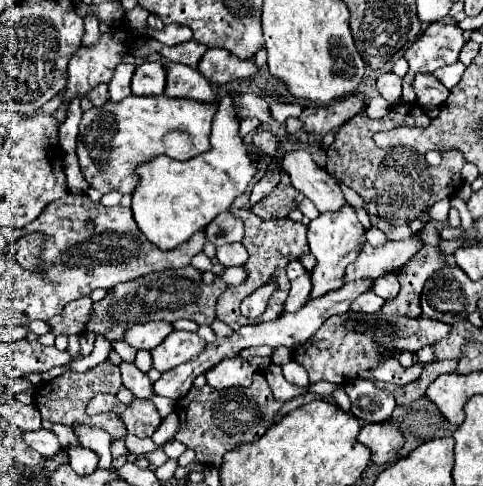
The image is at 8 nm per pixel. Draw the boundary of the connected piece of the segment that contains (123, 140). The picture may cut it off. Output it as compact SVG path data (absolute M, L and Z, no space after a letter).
M166 94L160 96L128 96L120 102L106 102L104 106L94 106L92 110L84 112L80 120L80 132L76 138L76 154L80 162L80 170L88 184L102 194L108 194L112 190L120 194L132 194L136 178L134 168L146 160L152 160L160 154L172 156L174 160L190 160L206 150L210 150L210 128L212 128L212 116L216 112L218 104L202 104L194 100L176 100L168 98Z

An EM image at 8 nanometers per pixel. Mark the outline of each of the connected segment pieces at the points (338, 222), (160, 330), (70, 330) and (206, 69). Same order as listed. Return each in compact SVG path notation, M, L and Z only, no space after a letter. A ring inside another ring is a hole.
M346 204L340 212L326 212L326 214L320 214L316 220L310 220L306 236L308 236L310 252L316 256L316 266L312 270L310 298L320 298L332 290L338 290L344 284L342 276L344 276L346 266L356 260L358 248L366 242L364 228L358 222L352 206Z
M150 322L150 324L136 324L126 332L126 342L136 350L152 350L156 348L170 332L172 324L166 322Z
M88 296L68 302L60 314L56 314L54 318L48 320L52 334L54 336L58 336L58 334L66 334L66 336L78 334L80 336L82 332L86 332L86 324L90 320L90 310L92 310L92 300Z
M208 50L198 62L198 72L210 80L210 84L226 84L236 78L248 78L256 72L254 60L238 60L226 50Z

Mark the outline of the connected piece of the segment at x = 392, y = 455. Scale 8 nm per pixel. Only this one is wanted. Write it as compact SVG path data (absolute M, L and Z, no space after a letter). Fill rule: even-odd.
M390 418L386 422L362 426L358 442L368 446L372 450L372 462L382 466L396 460L396 454L404 444L404 436L398 428L398 422Z

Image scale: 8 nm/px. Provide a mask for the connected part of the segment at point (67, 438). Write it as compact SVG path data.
M52 424L50 430L58 436L58 442L62 444L62 448L74 448L74 446L78 446L78 438L76 438L76 434L72 432L70 426L64 426L64 424Z

